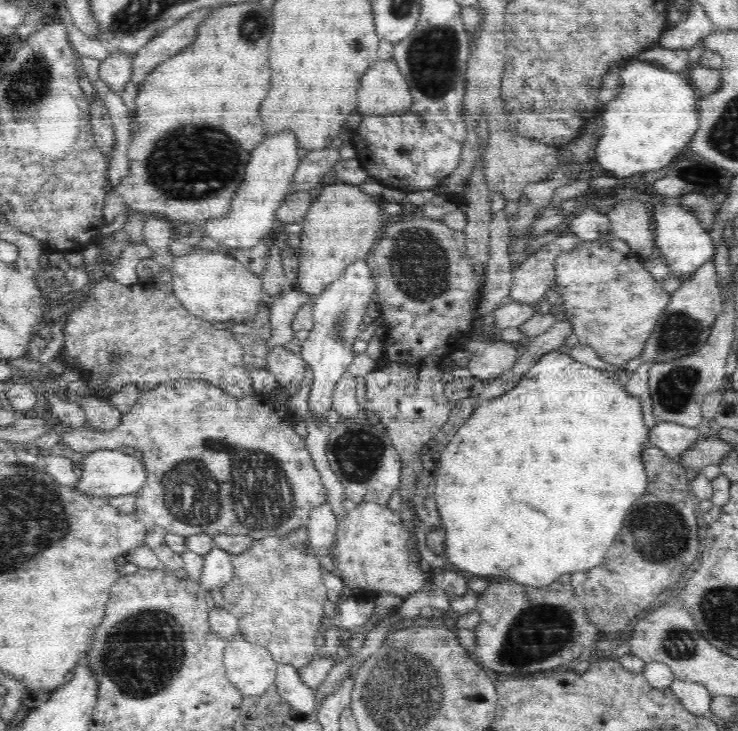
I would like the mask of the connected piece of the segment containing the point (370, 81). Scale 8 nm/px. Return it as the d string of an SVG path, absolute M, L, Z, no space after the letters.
M388 59L378 60L376 64L372 64L372 68L368 68L368 72L364 72L357 90L357 101L356 112L361 114L362 118L381 116L389 119L391 115L399 115L410 108L413 98L398 65L393 59Z

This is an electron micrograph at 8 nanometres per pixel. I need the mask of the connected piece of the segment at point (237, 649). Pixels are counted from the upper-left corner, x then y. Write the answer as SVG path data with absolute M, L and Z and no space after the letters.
M236 634L223 654L227 679L241 695L260 696L275 684L277 662L267 648Z

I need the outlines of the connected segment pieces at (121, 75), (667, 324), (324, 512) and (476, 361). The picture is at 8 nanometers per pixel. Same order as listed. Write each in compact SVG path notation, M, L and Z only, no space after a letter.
M114 49L111 51L110 56L104 59L99 66L99 79L103 80L113 92L118 94L124 91L126 84L132 78L133 63L128 61L130 56L134 56L134 54Z
M714 259L707 260L702 264L692 274L692 277L684 280L670 295L670 302L656 321L654 330L646 339L644 352L620 369L628 377L642 364L673 362L678 358L696 354L706 344L706 340L711 334L712 325L716 317L722 312L722 296L718 286L718 273L716 273Z
M326 502L311 510L306 527L309 532L309 546L322 563L322 568L339 576L332 560L337 524L336 513L332 505Z
M467 338L463 345L465 350L472 353L468 371L472 377L482 381L497 380L504 372L511 370L518 359L516 349L499 339L491 343Z

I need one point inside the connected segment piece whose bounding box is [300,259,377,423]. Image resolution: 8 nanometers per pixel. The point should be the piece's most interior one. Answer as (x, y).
(337, 312)

